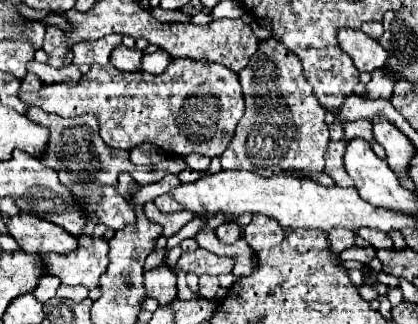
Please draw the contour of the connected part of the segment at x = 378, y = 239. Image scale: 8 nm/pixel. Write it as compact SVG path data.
M359 229L357 231L359 237L363 237L369 245L373 245L375 249L391 249L393 243L391 243L391 237L385 233L385 231L375 231L375 229Z

